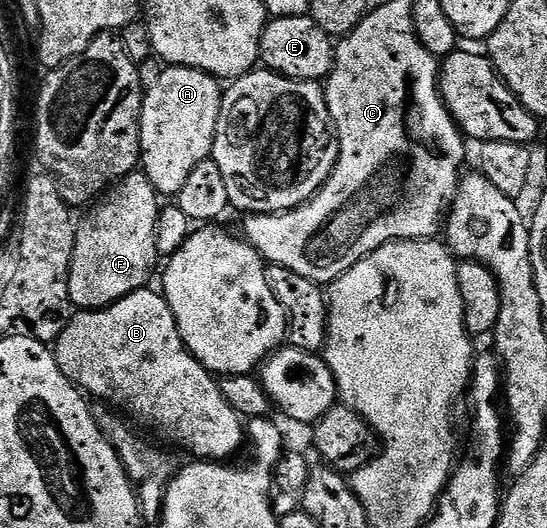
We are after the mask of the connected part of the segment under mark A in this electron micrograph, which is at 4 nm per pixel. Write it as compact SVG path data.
M179 66L165 67L158 83L145 91L140 111L139 167L161 197L179 197L194 166L211 157L221 99L222 84L217 77Z

